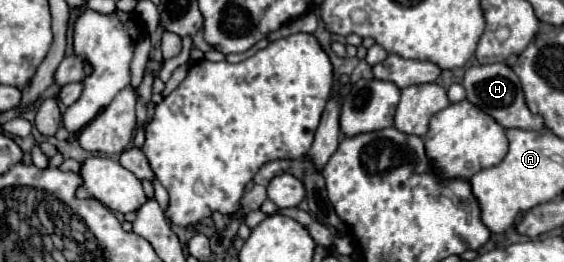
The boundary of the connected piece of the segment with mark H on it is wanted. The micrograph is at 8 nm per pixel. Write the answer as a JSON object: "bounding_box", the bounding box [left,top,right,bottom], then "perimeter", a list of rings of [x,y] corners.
{"bounding_box":[463,62,543,130],"perimeter":[[[503,62],[489,64],[489,66],[471,66],[463,76],[463,88],[467,92],[467,102],[471,102],[477,108],[481,108],[483,112],[487,112],[505,130],[509,130],[509,128],[541,130],[543,128],[543,118],[531,114],[529,108],[525,106],[521,82],[519,82],[517,74],[511,70],[511,66],[507,66]]]}

